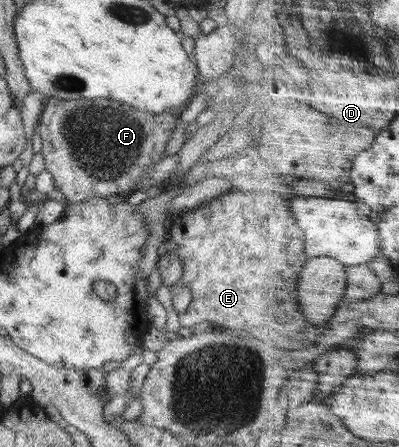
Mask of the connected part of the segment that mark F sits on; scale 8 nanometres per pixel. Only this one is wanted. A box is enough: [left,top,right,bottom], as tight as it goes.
[37,99,179,202]

